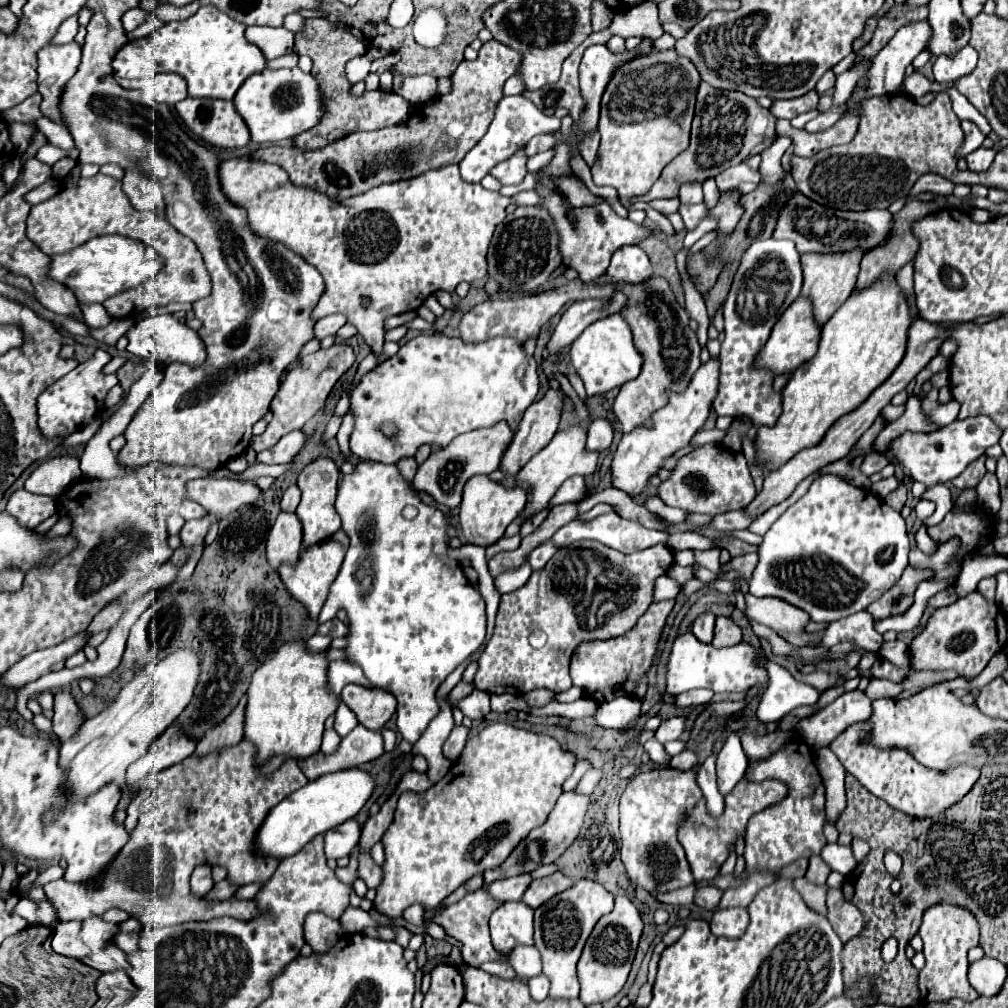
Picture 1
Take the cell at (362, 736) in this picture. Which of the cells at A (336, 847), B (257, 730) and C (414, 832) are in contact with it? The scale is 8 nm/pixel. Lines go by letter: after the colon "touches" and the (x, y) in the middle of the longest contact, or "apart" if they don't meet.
A: apart
B: touches (308, 756)
C: apart

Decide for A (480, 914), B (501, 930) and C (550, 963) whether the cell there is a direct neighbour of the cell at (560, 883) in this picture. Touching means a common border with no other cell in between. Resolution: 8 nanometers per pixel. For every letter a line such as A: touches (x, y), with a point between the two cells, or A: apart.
A: apart
B: touches (527, 905)
C: touches (555, 895)

